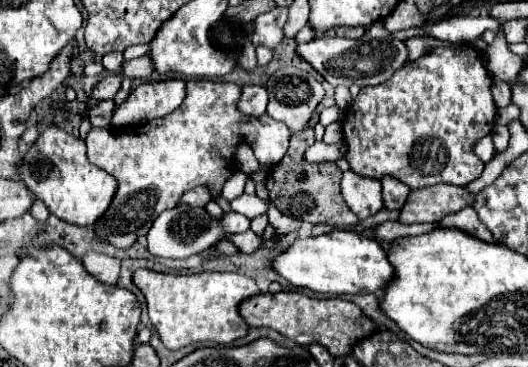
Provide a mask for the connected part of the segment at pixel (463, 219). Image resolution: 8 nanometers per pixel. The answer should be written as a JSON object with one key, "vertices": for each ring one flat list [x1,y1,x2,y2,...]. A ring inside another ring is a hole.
{"vertices":[[466,207,462,211,456,211,452,215,446,215,444,221,440,221,440,227,456,227,456,229,462,229,482,241,488,241,488,243,498,243,494,239,494,235,488,231,488,227,478,219,476,211,472,207]]}

